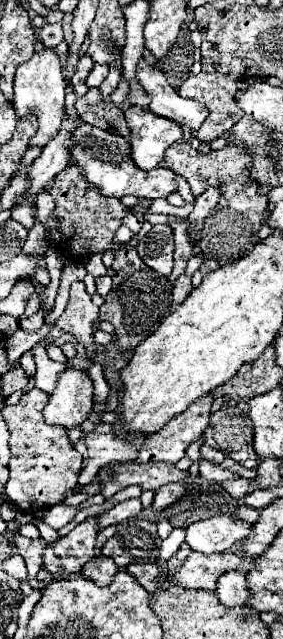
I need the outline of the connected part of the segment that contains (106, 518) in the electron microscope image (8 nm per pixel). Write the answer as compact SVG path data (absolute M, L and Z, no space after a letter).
M129 499L129 501L123 501L119 505L115 505L113 509L109 511L103 511L99 515L99 531L105 529L107 525L115 525L115 523L121 523L129 517L135 517L137 513L141 511L141 501L139 499Z

